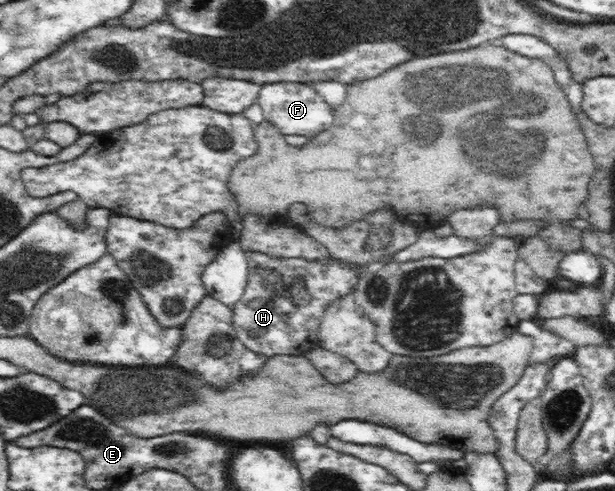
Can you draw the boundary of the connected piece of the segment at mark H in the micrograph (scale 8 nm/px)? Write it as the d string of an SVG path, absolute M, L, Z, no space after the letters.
M246 251L246 258L247 258L247 263L248 263L247 285L246 285L244 294L242 295L242 298L237 303L235 303L235 305L233 305L233 309L232 309L232 321L234 323L234 331L236 332L236 335L238 336L239 341L243 342L243 345L245 345L247 349L255 353L258 353L260 355L267 356L269 358L275 355L283 355L283 354L292 354L295 356L306 356L306 353L311 351L311 349L313 349L313 347L315 347L317 343L319 342L318 341L318 331L319 331L320 323L321 323L321 320L323 319L324 311L326 310L326 307L329 304L331 304L333 300L340 298L343 295L353 293L354 288L358 285L358 279L356 278L358 276L358 267L365 266L365 265L356 265L356 263L348 263L348 261L341 261L340 259L337 259L332 256L321 257L321 259L305 259L303 257L273 258L271 256L265 255L264 253L259 253L255 251Z

